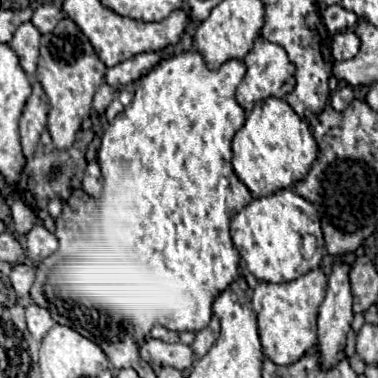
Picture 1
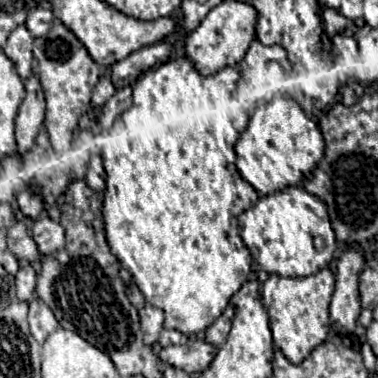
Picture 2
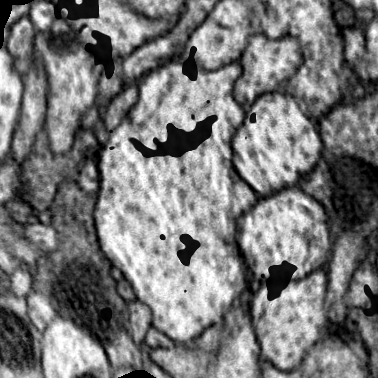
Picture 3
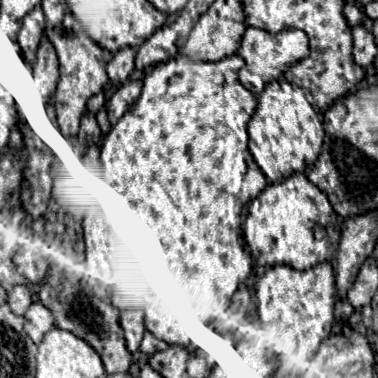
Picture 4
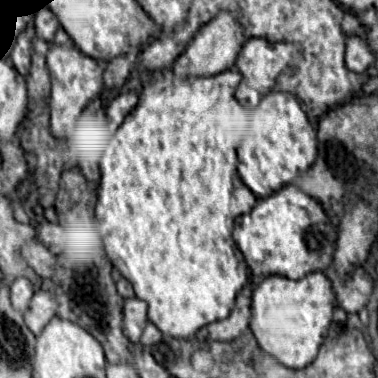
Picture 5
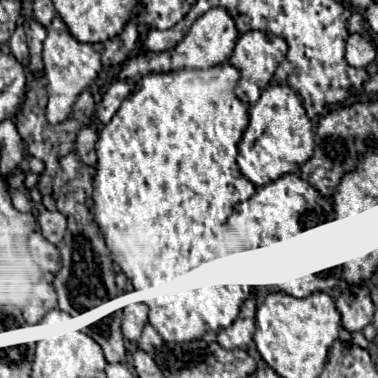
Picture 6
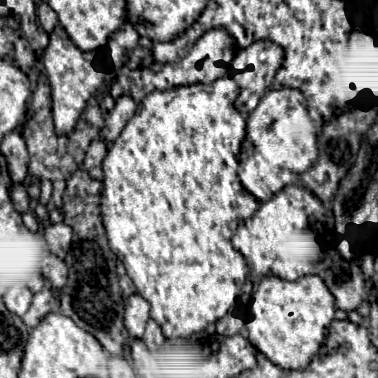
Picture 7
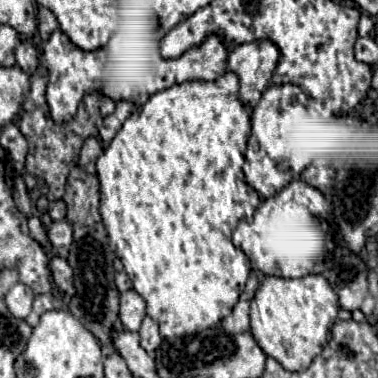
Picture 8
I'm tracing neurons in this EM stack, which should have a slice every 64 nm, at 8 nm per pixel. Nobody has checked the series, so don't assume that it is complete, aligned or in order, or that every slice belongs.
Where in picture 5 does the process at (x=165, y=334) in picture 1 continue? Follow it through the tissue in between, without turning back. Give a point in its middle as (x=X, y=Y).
(x=152, y=336)

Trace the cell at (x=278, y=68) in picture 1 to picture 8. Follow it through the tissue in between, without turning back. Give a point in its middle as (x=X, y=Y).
(x=254, y=62)

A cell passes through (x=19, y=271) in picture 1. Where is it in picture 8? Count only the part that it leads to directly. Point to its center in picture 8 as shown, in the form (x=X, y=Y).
(x=20, y=298)

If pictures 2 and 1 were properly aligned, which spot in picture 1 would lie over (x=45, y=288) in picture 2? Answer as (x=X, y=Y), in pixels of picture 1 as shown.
(x=42, y=289)

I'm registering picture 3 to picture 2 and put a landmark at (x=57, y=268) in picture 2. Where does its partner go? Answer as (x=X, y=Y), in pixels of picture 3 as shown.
(x=50, y=266)

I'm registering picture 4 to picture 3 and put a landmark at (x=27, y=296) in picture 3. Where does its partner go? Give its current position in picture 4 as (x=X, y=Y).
(x=25, y=311)

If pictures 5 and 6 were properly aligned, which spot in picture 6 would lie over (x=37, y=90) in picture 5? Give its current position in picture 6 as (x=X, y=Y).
(x=34, y=77)

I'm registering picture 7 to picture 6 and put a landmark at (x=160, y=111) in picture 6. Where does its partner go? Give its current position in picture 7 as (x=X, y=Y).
(x=164, y=126)

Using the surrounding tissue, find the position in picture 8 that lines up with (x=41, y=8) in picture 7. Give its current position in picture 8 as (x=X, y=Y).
(x=41, y=13)

